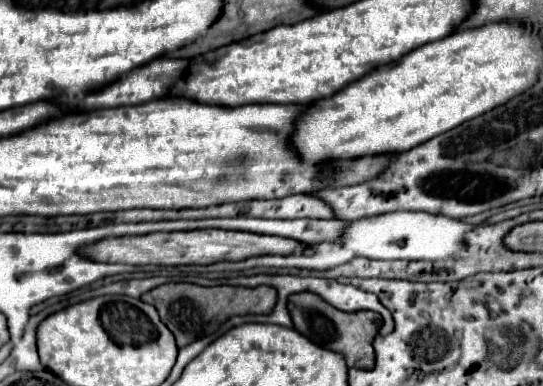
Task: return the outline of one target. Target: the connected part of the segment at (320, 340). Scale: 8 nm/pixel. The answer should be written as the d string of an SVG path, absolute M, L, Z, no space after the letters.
M296 293L288 297L288 309L294 321L294 329L308 337L312 343L340 353L346 359L348 367L356 369L372 369L376 365L376 355L372 341L380 331L378 315L370 311L360 311L360 313L342 313L334 309L330 303L326 303L322 297L316 297L314 293Z

